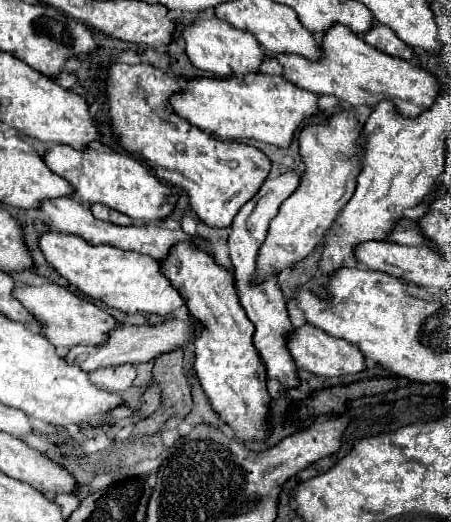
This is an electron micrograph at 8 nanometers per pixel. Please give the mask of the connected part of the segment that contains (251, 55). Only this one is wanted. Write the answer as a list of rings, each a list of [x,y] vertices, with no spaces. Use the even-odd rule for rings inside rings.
[[[197,16],[189,26],[183,28],[181,38],[185,42],[185,52],[189,60],[213,76],[243,76],[247,72],[257,72],[257,66],[263,62],[265,52],[261,52],[255,36],[247,30],[235,28],[217,16],[201,18]]]

